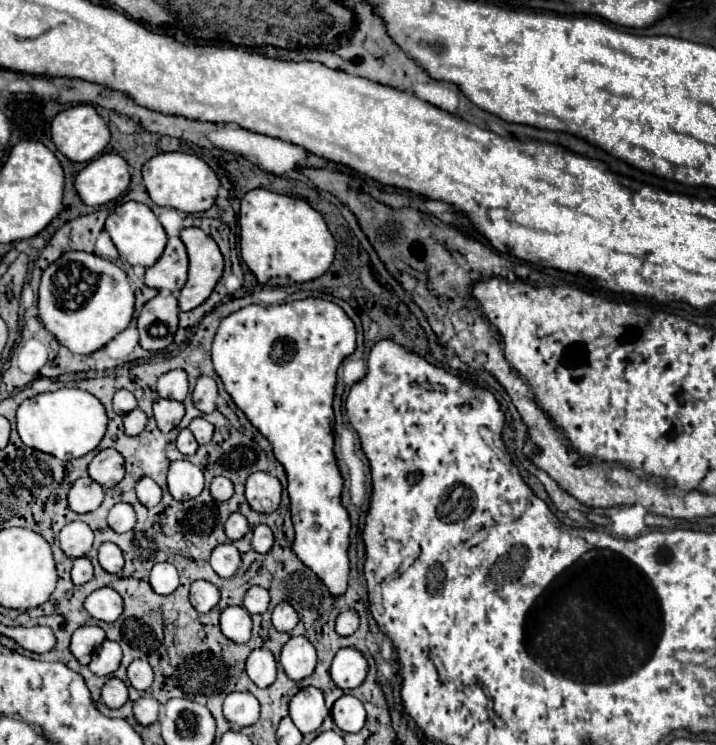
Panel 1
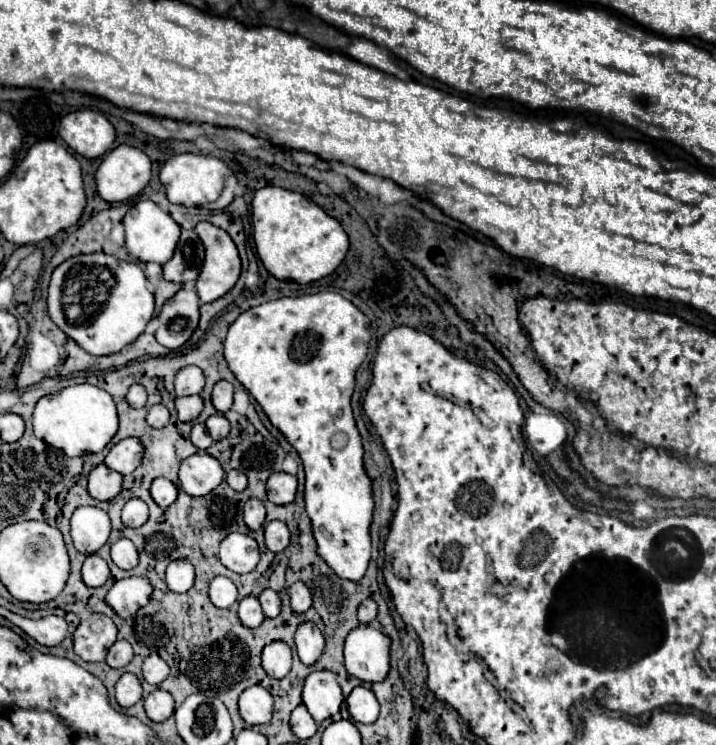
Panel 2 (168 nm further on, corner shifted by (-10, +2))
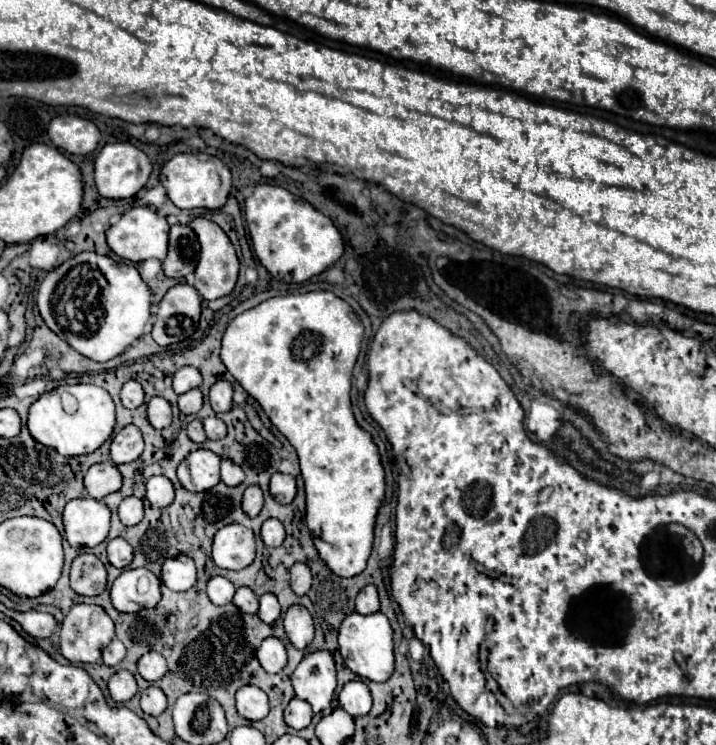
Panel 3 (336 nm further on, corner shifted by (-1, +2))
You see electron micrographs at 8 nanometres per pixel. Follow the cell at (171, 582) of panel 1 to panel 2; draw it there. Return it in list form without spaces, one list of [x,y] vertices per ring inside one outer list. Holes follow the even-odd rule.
[[[187,559],[171,561],[167,567],[167,585],[175,593],[185,593],[195,583],[195,569]]]

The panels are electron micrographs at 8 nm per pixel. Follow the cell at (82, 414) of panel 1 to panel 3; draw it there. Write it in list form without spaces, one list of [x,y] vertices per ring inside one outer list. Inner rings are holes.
[[[60,385],[50,393],[44,393],[38,401],[30,405],[28,411],[28,431],[30,435],[46,445],[56,449],[64,457],[76,457],[96,451],[114,429],[114,401],[106,389],[96,385]]]

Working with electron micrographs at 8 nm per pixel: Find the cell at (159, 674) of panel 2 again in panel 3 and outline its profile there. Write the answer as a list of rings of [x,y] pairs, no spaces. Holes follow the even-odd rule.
[[[148,651],[146,655],[140,657],[138,661],[138,673],[148,681],[148,683],[154,683],[158,681],[160,677],[164,677],[164,673],[168,671],[166,667],[166,659],[156,653],[156,651]]]

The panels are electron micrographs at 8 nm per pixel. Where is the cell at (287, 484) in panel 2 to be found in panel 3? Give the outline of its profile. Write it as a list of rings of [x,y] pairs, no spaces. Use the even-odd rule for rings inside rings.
[[[274,473],[270,479],[270,495],[274,497],[274,501],[288,505],[296,495],[296,479],[292,475]]]

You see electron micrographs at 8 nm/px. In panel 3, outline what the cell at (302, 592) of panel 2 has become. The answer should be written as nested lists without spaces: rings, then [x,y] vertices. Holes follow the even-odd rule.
[[[298,563],[290,569],[290,587],[296,595],[306,595],[310,589],[310,583],[312,583],[312,573],[308,565]]]

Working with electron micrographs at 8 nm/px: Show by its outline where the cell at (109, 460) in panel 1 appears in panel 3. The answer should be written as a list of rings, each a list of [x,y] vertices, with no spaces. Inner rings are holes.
[[[128,425],[118,435],[114,435],[110,445],[110,461],[114,465],[130,463],[130,461],[136,461],[142,451],[144,451],[142,433],[134,425]]]

